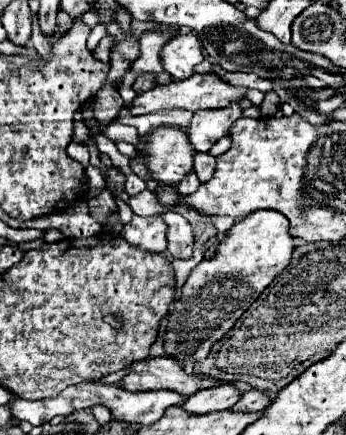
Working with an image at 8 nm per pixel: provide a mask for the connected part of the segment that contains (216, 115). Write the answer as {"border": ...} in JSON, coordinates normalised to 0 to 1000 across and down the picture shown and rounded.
{"border":[[[668,239],[656,248],[627,253],[575,253],[558,262],[540,308],[569,349],[604,349],[604,340],[645,313],[662,308],[668,285],[697,267],[691,239]]]}

